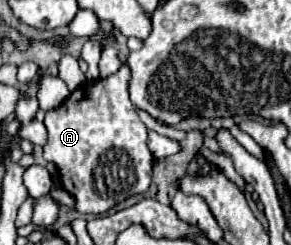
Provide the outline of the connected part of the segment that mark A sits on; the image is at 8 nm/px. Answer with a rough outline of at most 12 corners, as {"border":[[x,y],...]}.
{"border":[[129,68],[47,112],[43,158],[81,214],[151,184]]}

